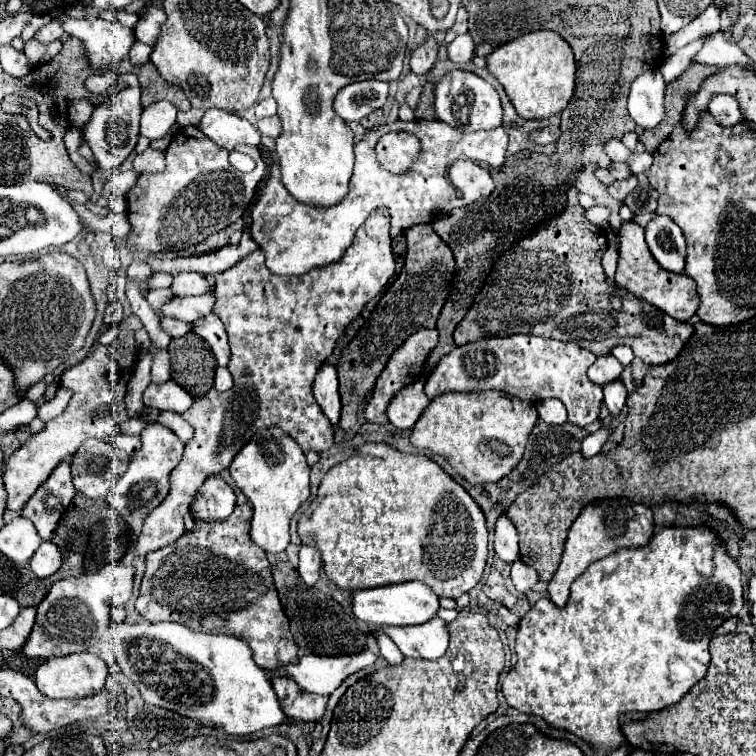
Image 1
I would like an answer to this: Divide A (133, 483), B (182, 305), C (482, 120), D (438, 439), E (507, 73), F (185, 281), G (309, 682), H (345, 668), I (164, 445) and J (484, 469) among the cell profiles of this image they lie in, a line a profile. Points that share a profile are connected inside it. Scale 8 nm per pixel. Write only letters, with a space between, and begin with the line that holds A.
A I
B
C
D J
E
F
G H

